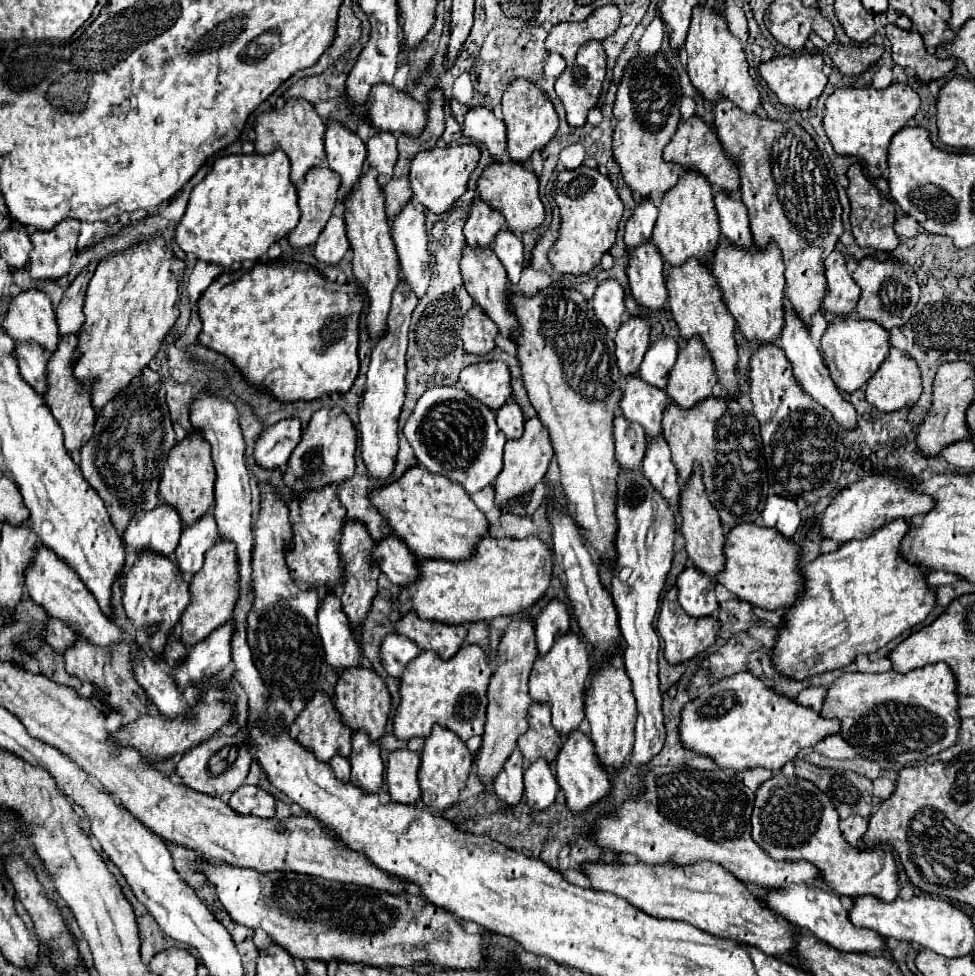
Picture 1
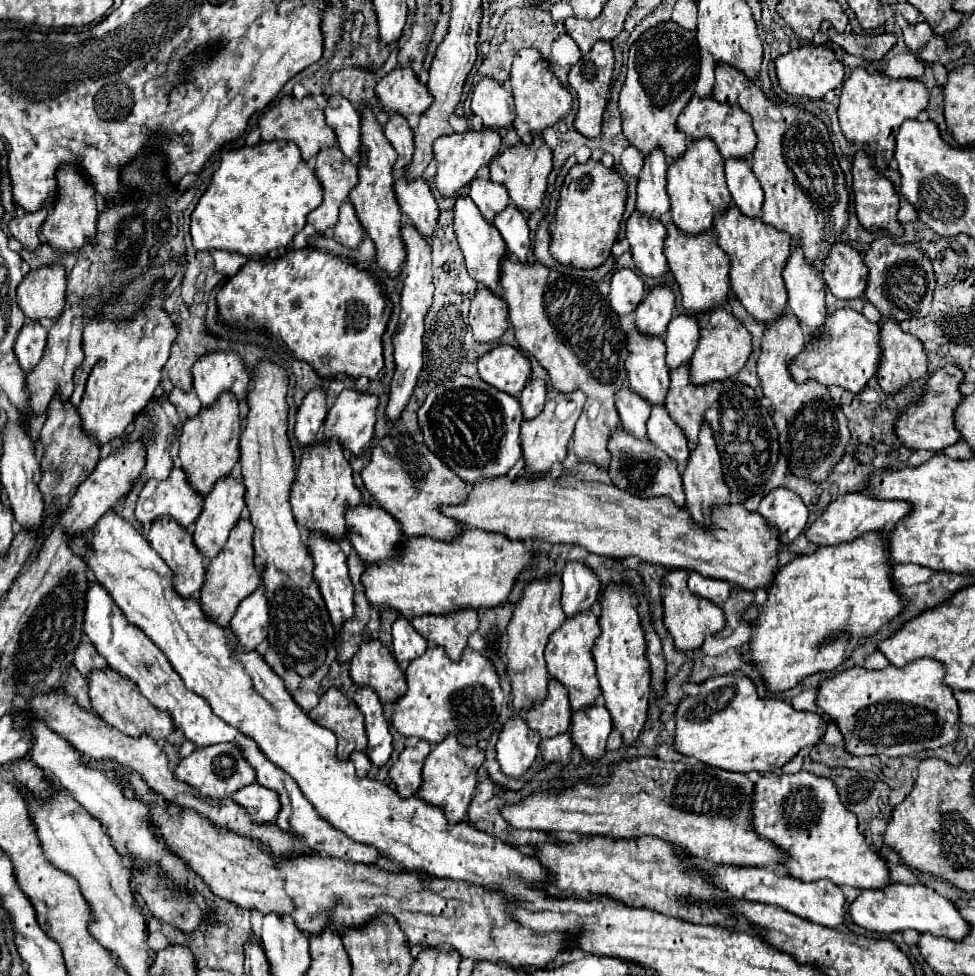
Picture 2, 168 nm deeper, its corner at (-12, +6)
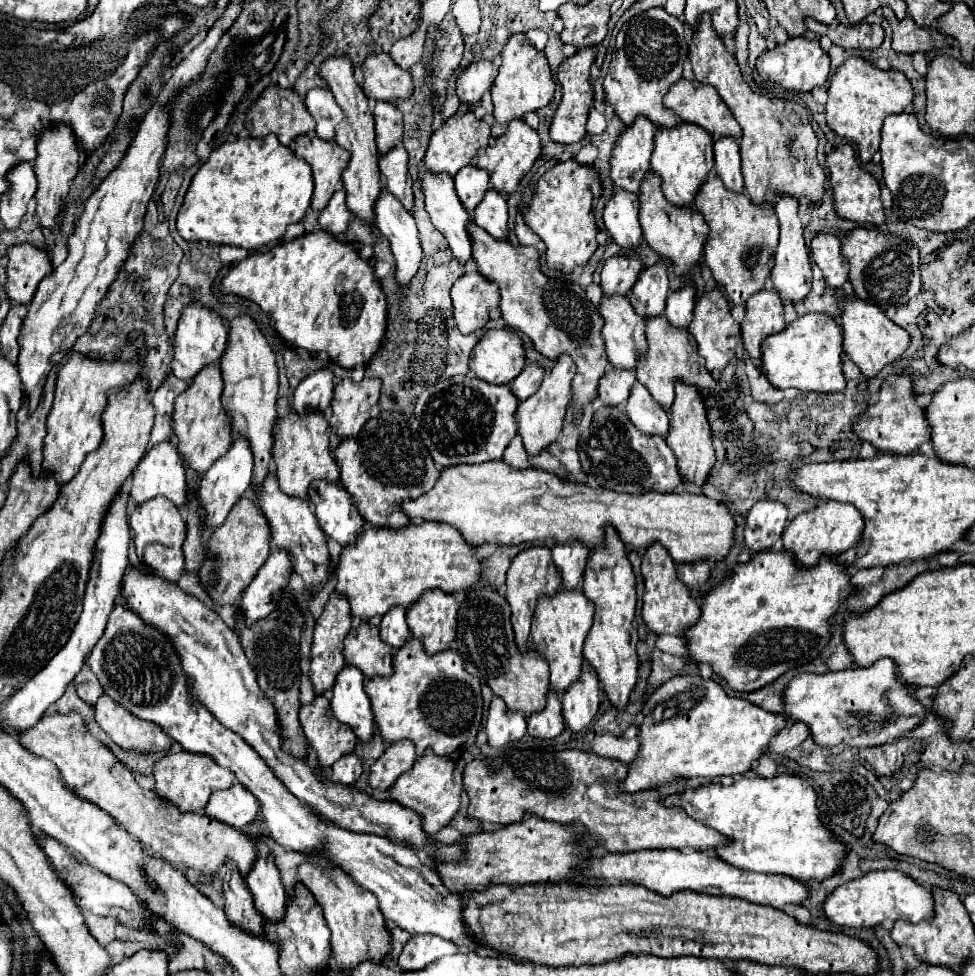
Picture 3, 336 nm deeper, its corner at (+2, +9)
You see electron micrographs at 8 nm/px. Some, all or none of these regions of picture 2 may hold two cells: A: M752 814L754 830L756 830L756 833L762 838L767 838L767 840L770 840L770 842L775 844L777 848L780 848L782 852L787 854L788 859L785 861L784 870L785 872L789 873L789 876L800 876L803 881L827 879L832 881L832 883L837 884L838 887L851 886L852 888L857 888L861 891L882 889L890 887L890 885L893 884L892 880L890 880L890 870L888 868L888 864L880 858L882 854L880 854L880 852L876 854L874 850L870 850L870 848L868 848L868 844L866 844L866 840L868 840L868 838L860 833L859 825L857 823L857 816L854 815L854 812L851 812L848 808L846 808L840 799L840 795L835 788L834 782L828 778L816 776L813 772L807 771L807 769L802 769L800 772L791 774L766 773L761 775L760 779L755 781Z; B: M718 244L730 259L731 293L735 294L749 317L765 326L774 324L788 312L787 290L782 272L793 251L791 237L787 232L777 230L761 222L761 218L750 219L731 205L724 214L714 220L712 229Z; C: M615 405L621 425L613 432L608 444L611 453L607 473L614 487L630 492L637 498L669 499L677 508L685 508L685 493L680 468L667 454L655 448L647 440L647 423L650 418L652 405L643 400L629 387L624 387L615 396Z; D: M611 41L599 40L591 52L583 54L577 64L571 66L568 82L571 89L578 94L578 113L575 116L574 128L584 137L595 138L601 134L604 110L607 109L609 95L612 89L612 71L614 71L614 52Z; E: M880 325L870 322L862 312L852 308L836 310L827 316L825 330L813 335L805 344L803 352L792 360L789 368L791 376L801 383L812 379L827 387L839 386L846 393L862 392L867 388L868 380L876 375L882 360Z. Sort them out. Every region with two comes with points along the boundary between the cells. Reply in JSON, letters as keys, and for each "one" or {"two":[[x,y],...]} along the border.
{"A":"one","B":"one","C":{"two":[[620,425],[626,432],[635,437],[646,439]]},"D":"one","E":"one"}

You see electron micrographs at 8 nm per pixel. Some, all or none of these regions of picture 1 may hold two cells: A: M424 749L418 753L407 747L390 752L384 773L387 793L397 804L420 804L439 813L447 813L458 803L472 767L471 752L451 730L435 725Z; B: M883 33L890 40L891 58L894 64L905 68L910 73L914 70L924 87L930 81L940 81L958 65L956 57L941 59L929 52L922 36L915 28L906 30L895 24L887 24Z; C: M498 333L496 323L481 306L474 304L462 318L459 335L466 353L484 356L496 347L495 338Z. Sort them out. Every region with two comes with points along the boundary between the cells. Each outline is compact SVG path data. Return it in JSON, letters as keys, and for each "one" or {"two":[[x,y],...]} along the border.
{"A":{"two":[[420,753],[419,767],[416,775],[420,791],[420,801]]},"B":"one","C":"one"}

